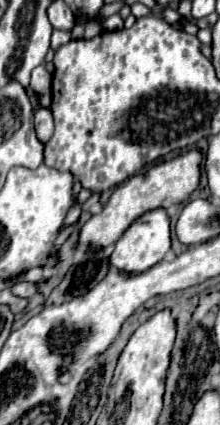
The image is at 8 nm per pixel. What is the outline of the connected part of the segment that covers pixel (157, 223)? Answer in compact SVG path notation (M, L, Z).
M163 208L145 212L139 220L135 220L125 232L123 236L117 240L113 254L109 256L109 264L113 268L117 268L123 274L141 274L145 270L149 270L151 266L155 266L157 262L161 262L165 258L165 254L171 248L171 232L169 232L169 220Z

